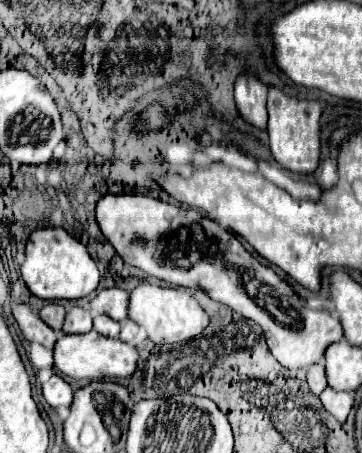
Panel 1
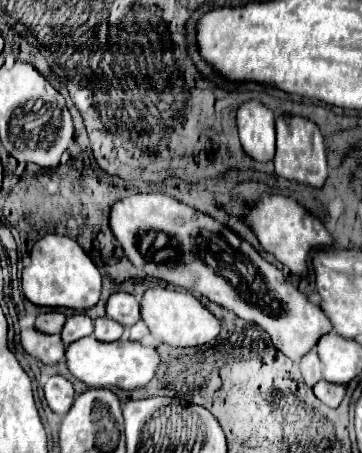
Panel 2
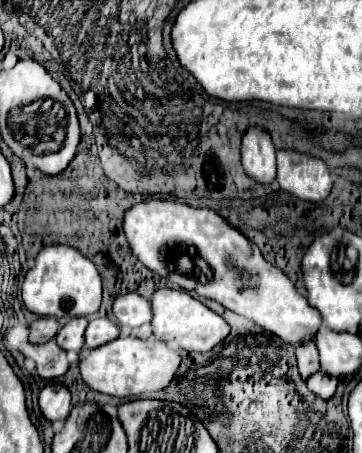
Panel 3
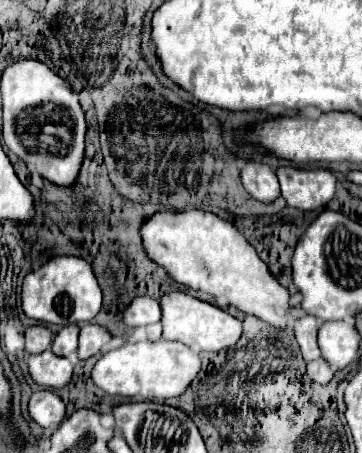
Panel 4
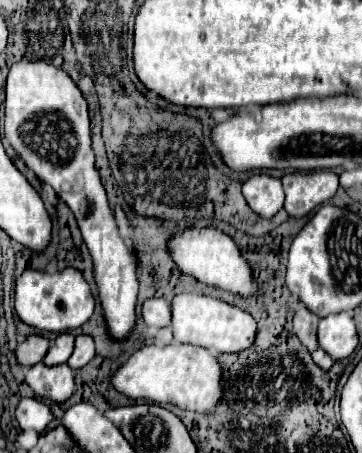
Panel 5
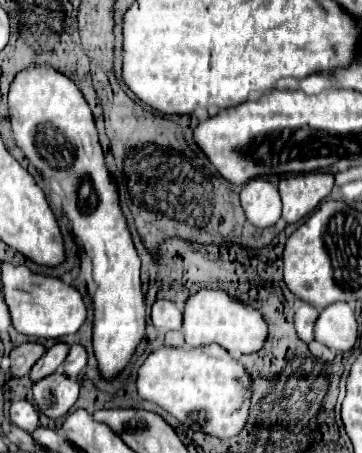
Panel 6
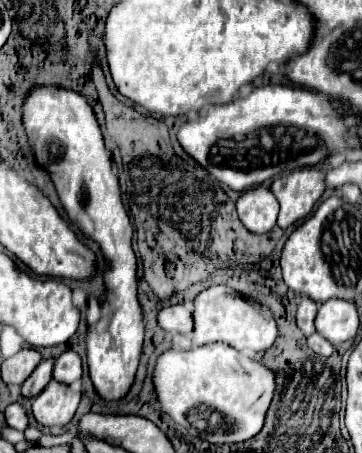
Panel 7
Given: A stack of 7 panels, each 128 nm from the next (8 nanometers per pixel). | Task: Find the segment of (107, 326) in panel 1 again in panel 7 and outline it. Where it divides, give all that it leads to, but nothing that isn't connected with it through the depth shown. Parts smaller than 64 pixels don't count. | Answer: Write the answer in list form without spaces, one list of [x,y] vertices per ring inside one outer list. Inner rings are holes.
[[[74,350],[62,352],[54,362],[54,378],[64,382],[64,384],[72,384],[80,376],[82,376],[82,360],[80,360],[80,356]]]

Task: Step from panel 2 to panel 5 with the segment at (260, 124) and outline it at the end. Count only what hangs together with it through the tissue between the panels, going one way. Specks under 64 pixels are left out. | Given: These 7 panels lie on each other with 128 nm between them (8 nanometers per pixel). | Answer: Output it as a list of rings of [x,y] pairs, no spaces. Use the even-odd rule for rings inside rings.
[[[264,172],[250,174],[242,184],[242,194],[250,208],[264,218],[272,218],[284,204],[284,190],[280,180]]]

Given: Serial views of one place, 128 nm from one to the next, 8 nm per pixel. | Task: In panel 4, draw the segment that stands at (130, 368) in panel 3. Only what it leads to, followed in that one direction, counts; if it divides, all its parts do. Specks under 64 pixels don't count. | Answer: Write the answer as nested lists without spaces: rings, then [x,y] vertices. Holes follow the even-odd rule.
[[[126,342],[124,346],[106,352],[92,368],[92,382],[110,396],[144,398],[144,400],[168,400],[180,396],[196,372],[200,370],[200,358],[194,350],[180,342]]]

